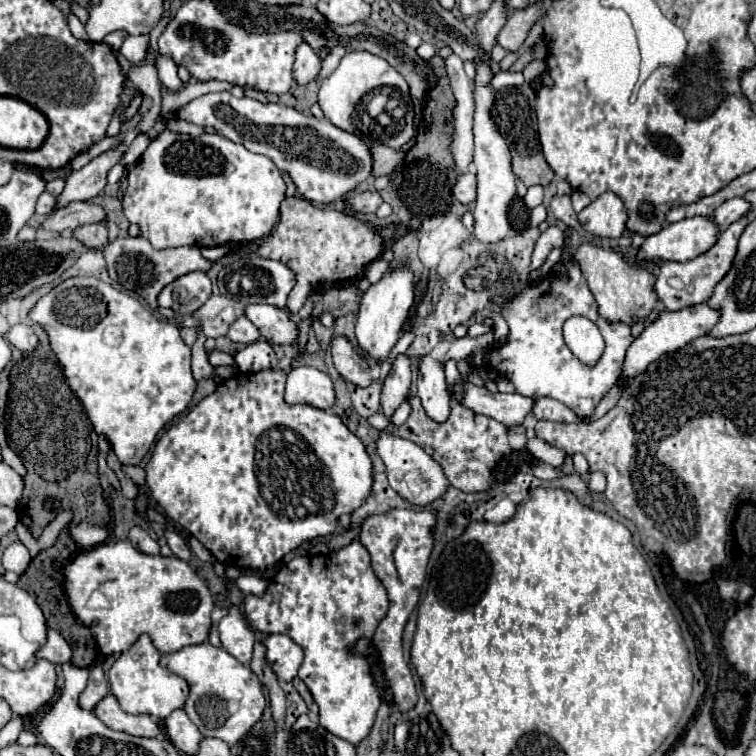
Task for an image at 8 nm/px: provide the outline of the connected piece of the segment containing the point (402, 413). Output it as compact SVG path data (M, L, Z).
M406 399L406 401L404 401L404 403L402 403L398 409L396 409L396 413L392 415L392 423L394 423L396 427L400 427L400 425L402 425L402 423L408 419L410 409L412 409L412 407L410 407L410 401Z

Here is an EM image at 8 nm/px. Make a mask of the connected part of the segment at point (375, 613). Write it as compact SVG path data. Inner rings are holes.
M354 539L350 545L328 555L294 557L270 579L264 595L244 597L244 617L248 619L254 631L264 635L282 633L302 647L304 661L298 671L298 677L306 683L314 701L320 707L320 725L336 737L350 741L352 745L358 745L358 741L362 741L366 733L372 729L376 711L380 707L380 693L372 675L370 657L380 655L372 637L382 617L386 617L386 611L386 589L382 581L376 577L376 573L370 569L370 555L366 553L366 547L360 543L360 539ZM360 639L368 639L370 655L356 651L356 643Z

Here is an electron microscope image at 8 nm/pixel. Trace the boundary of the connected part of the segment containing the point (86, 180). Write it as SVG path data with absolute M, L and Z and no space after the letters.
M116 143L114 147L110 147L108 151L100 153L98 157L94 157L88 165L84 165L80 171L72 173L66 179L66 187L62 191L62 195L56 199L58 207L70 203L70 201L88 201L96 195L102 193L102 189L106 187L106 175L108 171L120 163L120 159L126 155L128 145L126 143Z

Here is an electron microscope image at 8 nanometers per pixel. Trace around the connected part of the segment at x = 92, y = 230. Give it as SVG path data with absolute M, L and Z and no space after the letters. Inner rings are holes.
M104 221L80 225L78 229L74 229L74 237L92 249L102 249L108 243L108 229L106 229Z

